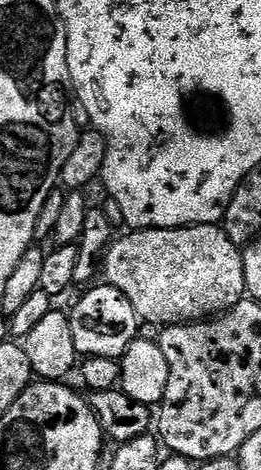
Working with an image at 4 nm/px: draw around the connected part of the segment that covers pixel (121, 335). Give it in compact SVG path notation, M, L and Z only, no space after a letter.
M108 284L100 285L86 289L82 293L86 294L74 304L73 310L68 311L71 336L75 336L78 355L85 358L120 359L128 346L139 336L139 319L135 308L131 308L131 300L127 300L127 296L119 292L119 288Z

